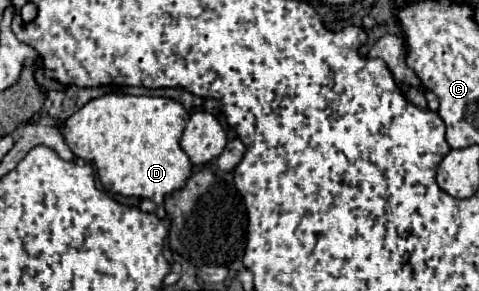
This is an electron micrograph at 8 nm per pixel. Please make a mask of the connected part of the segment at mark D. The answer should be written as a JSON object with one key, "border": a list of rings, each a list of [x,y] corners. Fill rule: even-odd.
{"border":[[[102,95],[90,99],[80,111],[76,111],[64,125],[64,139],[72,153],[88,163],[92,163],[98,171],[100,183],[106,191],[120,193],[126,197],[146,197],[154,203],[162,203],[164,195],[182,189],[192,175],[192,163],[188,155],[180,147],[180,137],[184,125],[188,121],[188,111],[168,97],[134,97],[134,95]]]}

